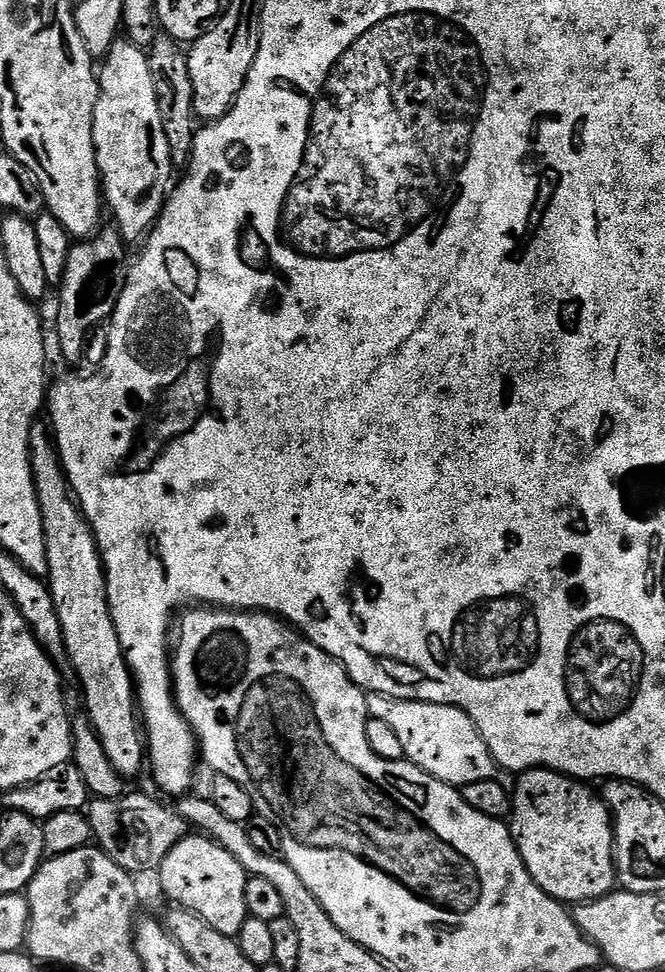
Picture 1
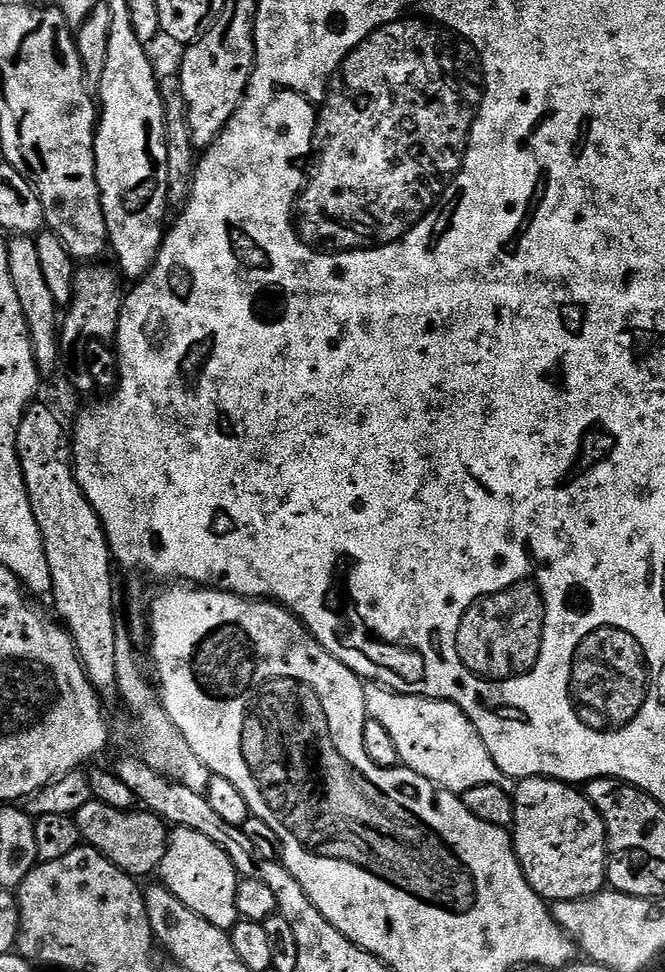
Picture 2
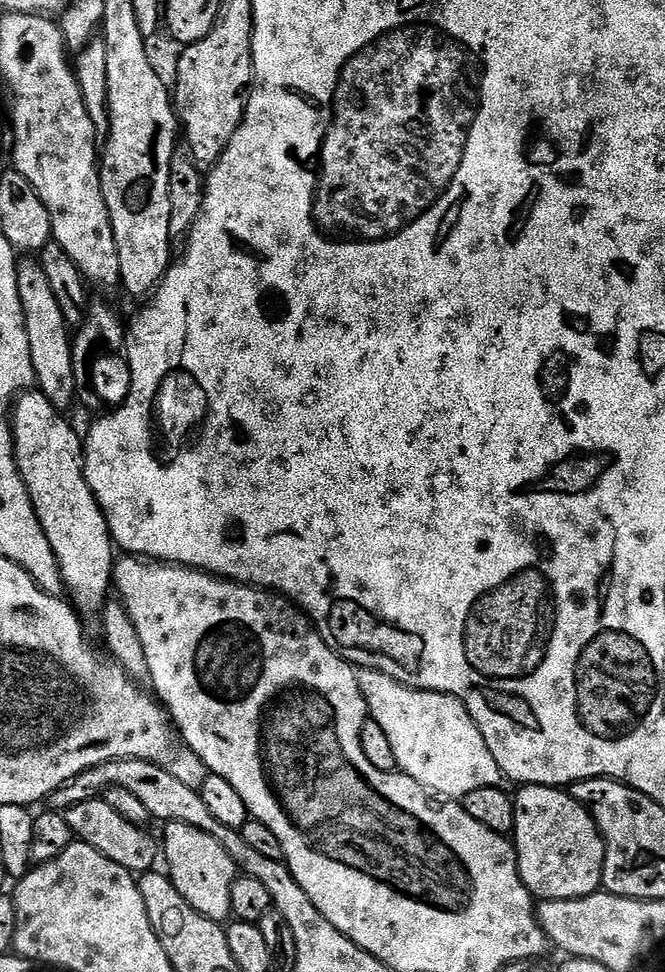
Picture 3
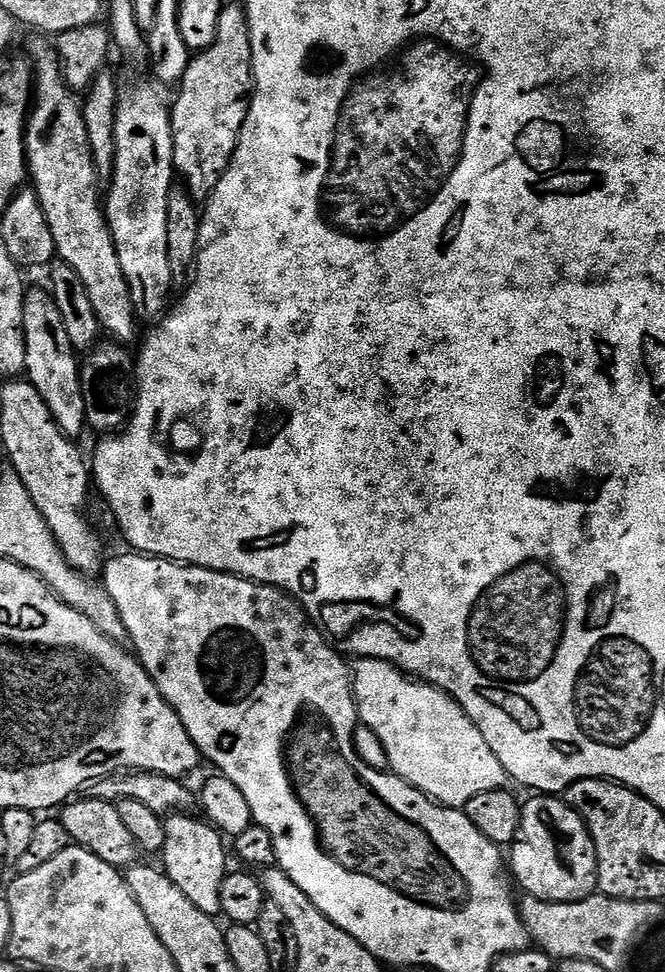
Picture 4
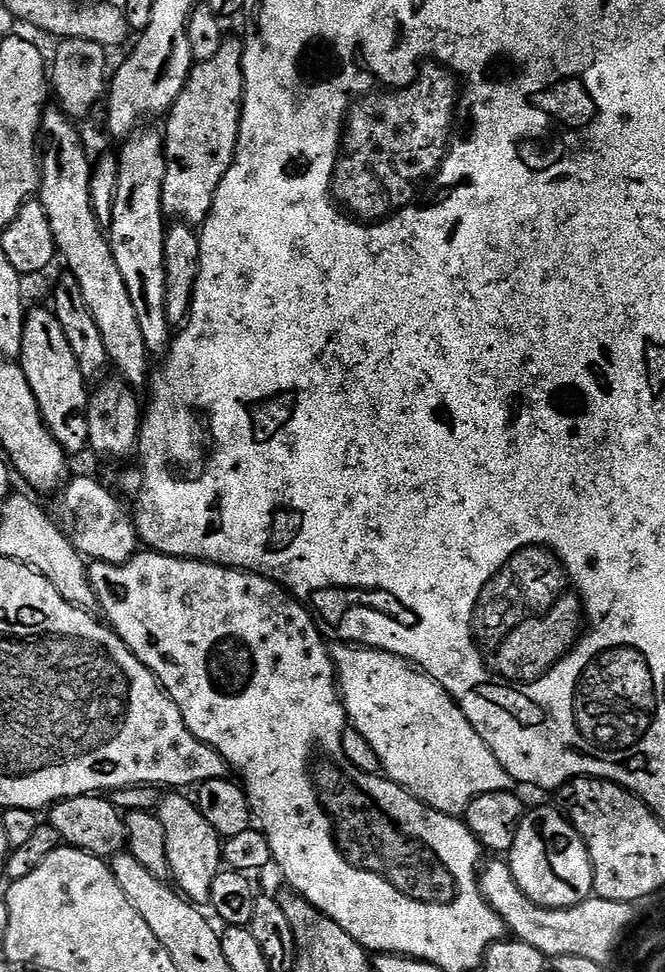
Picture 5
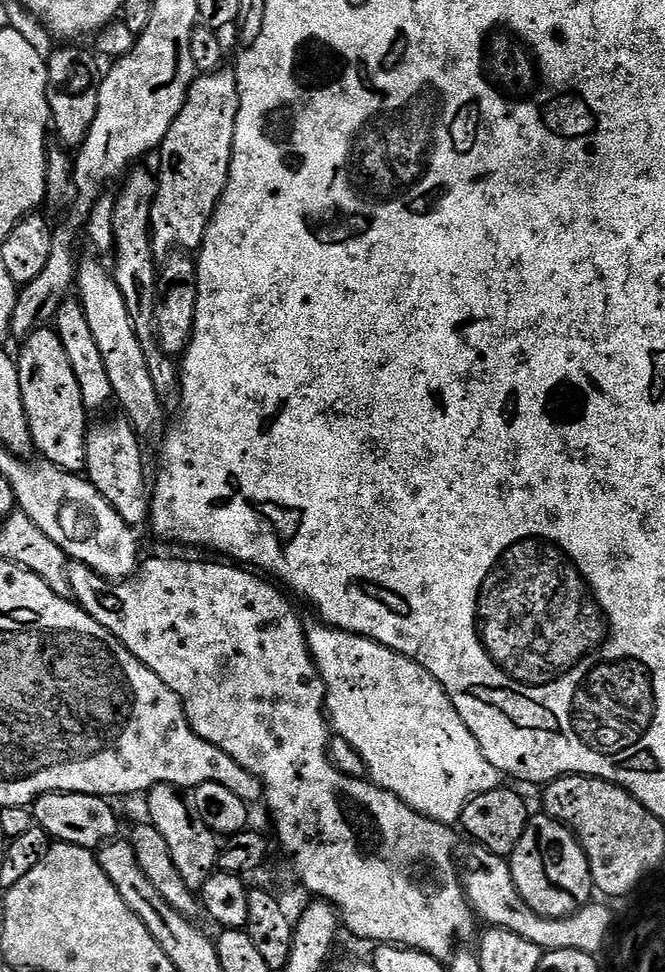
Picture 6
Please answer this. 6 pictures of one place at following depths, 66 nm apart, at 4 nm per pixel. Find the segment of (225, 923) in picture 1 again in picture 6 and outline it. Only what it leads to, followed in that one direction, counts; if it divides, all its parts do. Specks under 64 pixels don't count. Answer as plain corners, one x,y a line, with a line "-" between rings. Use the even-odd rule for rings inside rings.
156,784
147,793
147,819
166,838
166,846
170,846
170,858
174,858
174,866
178,866
178,874
182,874
186,886
194,890
200,889
217,871
218,837
202,822
202,818
192,807
189,797
173,784

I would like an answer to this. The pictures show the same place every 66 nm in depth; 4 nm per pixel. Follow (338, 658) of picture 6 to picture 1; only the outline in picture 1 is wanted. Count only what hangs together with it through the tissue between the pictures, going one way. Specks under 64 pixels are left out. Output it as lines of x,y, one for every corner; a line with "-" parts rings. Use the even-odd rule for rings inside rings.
372,694
368,696
368,714
371,719
388,723
394,729
394,734
398,734
405,757
434,778
453,786
495,779
503,788
513,787
513,773
502,770
496,763
486,742
481,738
476,723
462,709

